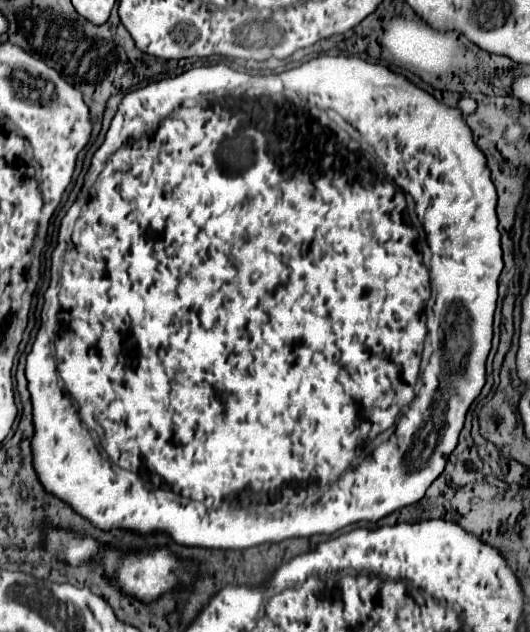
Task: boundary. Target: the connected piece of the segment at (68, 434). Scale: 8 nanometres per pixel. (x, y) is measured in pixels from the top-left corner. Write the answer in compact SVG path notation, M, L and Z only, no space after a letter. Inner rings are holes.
M319 56L319 58L313 58L313 60L309 60L309 62L305 62L305 64L301 64L301 66L297 66L297 68L293 68L293 70L287 70L287 72L281 72L281 74L273 74L273 76L251 76L251 74L245 74L245 72L241 72L241 74L243 74L243 76L237 76L237 84L235 84L235 86L233 86L233 92L225 92L225 90L229 90L229 88L231 88L231 86L229 86L229 82L227 82L227 80L229 80L229 68L227 68L227 66L223 66L223 64L217 64L217 66L215 66L215 64L204 64L204 65L206 65L206 66L207 66L207 68L198 68L198 67L201 67L201 66L197 66L197 67L193 67L193 70L189 70L189 72L186 72L186 71L185 71L185 72L183 72L183 73L182 73L182 74L181 74L181 76L176 76L176 77L174 77L174 78L167 78L167 80L160 80L160 81L157 81L157 82L155 82L155 84L149 84L149 86L145 86L145 88L141 88L141 90L135 90L135 92L131 92L131 94L127 94L127 96L125 96L125 98L123 98L123 102L121 102L121 106L119 106L119 110L117 110L117 116L115 116L115 118L113 118L113 122L111 122L111 126L109 126L109 132L107 132L107 136L105 136L105 142L103 142L103 144L101 144L101 148L99 148L99 150L97 150L97 152L95 152L95 156L93 156L93 160L91 160L91 164L90 164L90 168L89 168L89 171L88 171L88 173L87 173L87 174L86 174L86 176L85 176L85 180L84 180L84 181L85 181L85 182L86 182L86 177L93 177L93 178L94 178L94 177L96 177L96 176L97 176L97 182L95 182L95 184L93 184L93 188L91 188L91 194L89 194L89 202L87 202L87 204L85 204L85 203L74 203L74 204L73 204L73 205L72 205L72 206L71 206L71 207L70 207L70 209L69 209L69 210L68 210L68 211L67 211L67 213L66 213L66 215L65 215L65 216L64 216L64 217L63 217L63 219L62 219L62 220L61 220L61 224L60 224L60 228L59 228L59 234L58 234L58 242L61 242L61 241L63 241L63 242L66 242L66 243L68 243L68 242L69 242L69 241L70 241L70 237L71 237L71 244L69 244L69 246L67 246L67 252L65 252L65 262L63 262L63 260L62 260L62 259L59 259L59 258L56 258L56 249L55 249L55 250L54 250L54 251L53 251L53 253L52 253L52 257L51 257L51 268L50 268L50 276L51 276L51 277L50 277L50 283L49 283L49 287L48 287L48 289L47 289L47 291L46 291L46 292L45 292L45 294L44 294L44 298L45 298L45 302L52 302L52 303L47 303L47 304L53 304L53 305L51 305L51 306L54 306L54 304L56 304L56 303L58 303L58 293L59 293L59 300L61 300L61 320L59 320L59 326L61 326L61 328L59 328L59 334L57 334L57 350L55 350L55 354L57 354L57 362L55 362L55 356L53 356L53 350L51 350L51 346L49 346L49 342L47 342L47 332L45 332L45 330L39 330L39 334L37 334L37 338L35 338L35 344L33 344L33 350L31 350L31 352L29 352L29 356L27 356L27 368L25 368L25 374L27 374L27 380L29 380L29 392L31 392L31 402L33 402L33 422L35 422L35 436L33 436L33 456L35 456L35 460L33 460L33 464L35 464L35 466L37 466L37 474L41 474L41 482L45 482L45 488L47 488L47 490L49 490L49 492L51 492L51 494L57 494L57 496L59 496L59 498L61 498L61 500L65 500L65 502L69 502L69 504L71 504L71 506L73 506L73 508L75 508L75 510L77 510L77 512L79 512L79 514L81 514L81 516L83 516L83 518L87 518L87 520L89 520L89 522L91 522L91 524L95 524L95 526L99 526L99 528L103 528L103 530L113 530L113 528L129 528L129 530L139 530L139 532L143 532L143 534L147 534L147 532L153 532L153 530L163 530L163 532L167 532L167 534L169 534L169 536L171 536L171 538L173 538L173 540L175 540L175 542L177 542L177 544L185 544L185 546L203 546L203 548L251 548L251 546L259 546L259 544L265 544L265 542L281 542L281 540L285 540L285 538L299 538L299 536L313 536L313 534L333 534L333 532L337 532L337 530L341 530L341 528L345 528L345 526L349 526L349 524L355 524L355 522L361 522L361 520L369 520L369 522L377 522L377 520L379 520L379 518L383 518L383 516L387 516L387 514L391 514L391 512L395 512L395 510L399 510L399 508L405 508L405 506L409 506L409 504L415 504L415 502L419 502L419 500L421 500L421 498L423 498L423 496L425 496L425 490L427 490L427 488L429 488L429 486L431 486L431 482L433 482L433 480L435 480L435 478L437 478L437 476L439 476L439 474L441 474L441 472L443 472L443 468L445 468L445 462L447 462L447 456L449 456L449 454L451 454L451 452L453 452L453 450L455 450L455 446L457 446L457 438L459 438L459 432L461 432L461 428L463 428L463 422L465 422L465 414L467 414L467 410L469 410L469 406L471 406L471 404L473 404L473 400L475 400L475 398L477 398L477 396L479 396L479 392L481 392L481 388L483 388L483 384L485 384L485 360L487 360L487 354L489 354L489 350L491 350L491 336L493 336L493 314L495 314L495 302L497 302L497 280L499 280L499 274L501 274L501 270L503 270L503 260L501 260L501 236L499 236L499 230L497 230L497 216L495 216L495 204L497 204L497 192L495 192L495 186L493 186L493 182L491 182L491 176L489 176L489 168L487 168L487 160L485 160L485 156L483 156L483 154L481 154L481 150L479 150L479 148L477 148L477 146L475 146L475 142L473 142L473 136L471 136L471 130L469 130L469 126L467 126L467 124L465 124L465 122L463 122L463 118L461 118L461 112L459 112L459 110L453 110L453 108L447 108L447 106L443 106L443 104L441 104L441 102L437 102L437 100L435 100L435 98L433 98L433 96L429 96L429 94L427 94L427 92L423 92L423 90L421 90L421 88L417 88L417 86L415 86L415 84L411 84L411 82L409 82L409 80L405 80L405 78L403 78L403 76L399 76L399 74L393 74L393 72L391 72L391 70L389 70L389 68L385 68L385 66L381 66L381 64L371 64L371 62L365 62L365 60L359 60L359 58L347 58L347 56ZM275 78L285 78L285 92L283 92L283 102L279 102L279 106L277 106L277 102L273 102L273 88L275 88ZM405 192L407 192L407 194L409 194L409 196L411 196L411 198L413 198L413 202L415 202L415 214L417 214L417 218L419 218L419 220L421 220L421 224L423 224L423 230L425 230L425 234L427 234L427 242L429 242L429 248L431 248L431 252L433 252L433 286L435 286L435 292L437 292L437 316L439 316L439 318L443 318L443 324L445 324L445 330L447 330L447 332L445 332L445 330L443 330L443 332L441 332L441 336L439 336L439 338L437 338L437 344L435 344L435 350L433 350L433 354L431 354L431 358L429 358L429 362L427 362L427 366L425 366L425 370L423 370L423 374L421 374L421 390L419 390L419 394L417 394L417 396L415 396L415 392L413 392L413 386L415 386L415 382L417 382L417 376L419 376L419 362L421 362L421 352L423 352L423 350L417 350L417 250L419 250L419 248L417 248L417 236L419 236L419 232L417 232L417 230L415 230L415 226L413 226L413 224L411 224L411 220L407 220L407 200L405 200ZM59 374L61 374L61 378L63 378L63 382L65 382L65 386L67 386L67 390L69 390L69 394L71 394L71 396L73 396L73 398L75 398L75 400L77 400L77 404L79 404L79 410L77 410L77 404L75 404L75 402L73 402L73 398L71 398L71 396L69 396L69 394L67 394L67 392L65 392L65 390L63 390L63 388L59 388ZM405 404L409 404L409 406L407 406L407 412L405 412L405 418L399 418L399 422L397 422L397 426L395 426L395 430L393 430L393 434L391 434L391 436L389 436L389 440L387 440L387 442L381 442L381 444L379 444L379 446L377 446L377 448L375 448L375 450L373 450L373 452L369 452L369 458L365 458L365 460L363 460L363 462L361 462L361 464L359 464L359 466L357 466L357 468L349 468L349 464L351 464L351 460L353 460L353 458L357 458L357 454L355 454L355 452L357 452L357 450L359 450L359 448L363 448L363 446L361 446L361 444L363 444L363 440L365 440L365 442L367 442L367 440L373 440L373 438L375 438L375 436L377 436L377 434L379 434L379 432L381 432L381 430L385 430L385 428L391 428L391 426L393 426L393 424L395 424L395 420L397 420L397 416L399 416L399 410L401 410L401 406L405 406ZM361 408L363 408L363 410L367 410L367 408L371 408L371 410L373 410L373 412L375 412L375 410L381 410L381 412L377 412L377 414L379 414L379 416L377 416L377 418L375 418L375 420L373 420L373 412L371 412L371 414L369 414L369 412L365 412L365 414L359 414L359 416L355 416L355 418L353 418L353 414L355 414L355 412L361 412ZM89 428L91 428L91 430L95 430L95 434L97 434L97 436L99 436L99 442L101 442L101 448L103 448L103 450L101 450L101 448L99 448L99 446L97 446L97 444L95 444L95 438L93 438L93 434L91 434L91 430L89 430Z

